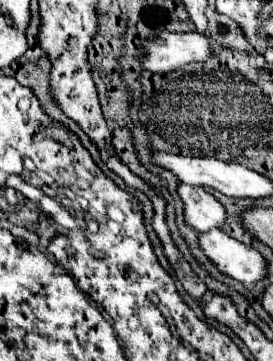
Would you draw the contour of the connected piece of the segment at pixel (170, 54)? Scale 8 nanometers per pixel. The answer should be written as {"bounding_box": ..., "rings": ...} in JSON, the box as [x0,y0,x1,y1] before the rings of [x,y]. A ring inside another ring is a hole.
{"bounding_box":[142,30,214,74],"rings":[[[164,30],[154,40],[150,40],[144,50],[146,50],[146,56],[144,56],[142,68],[152,70],[154,74],[168,74],[168,70],[180,70],[182,66],[188,66],[194,62],[208,62],[210,58],[214,58],[210,44],[208,44],[208,38],[200,32],[182,34],[182,32]]]}

